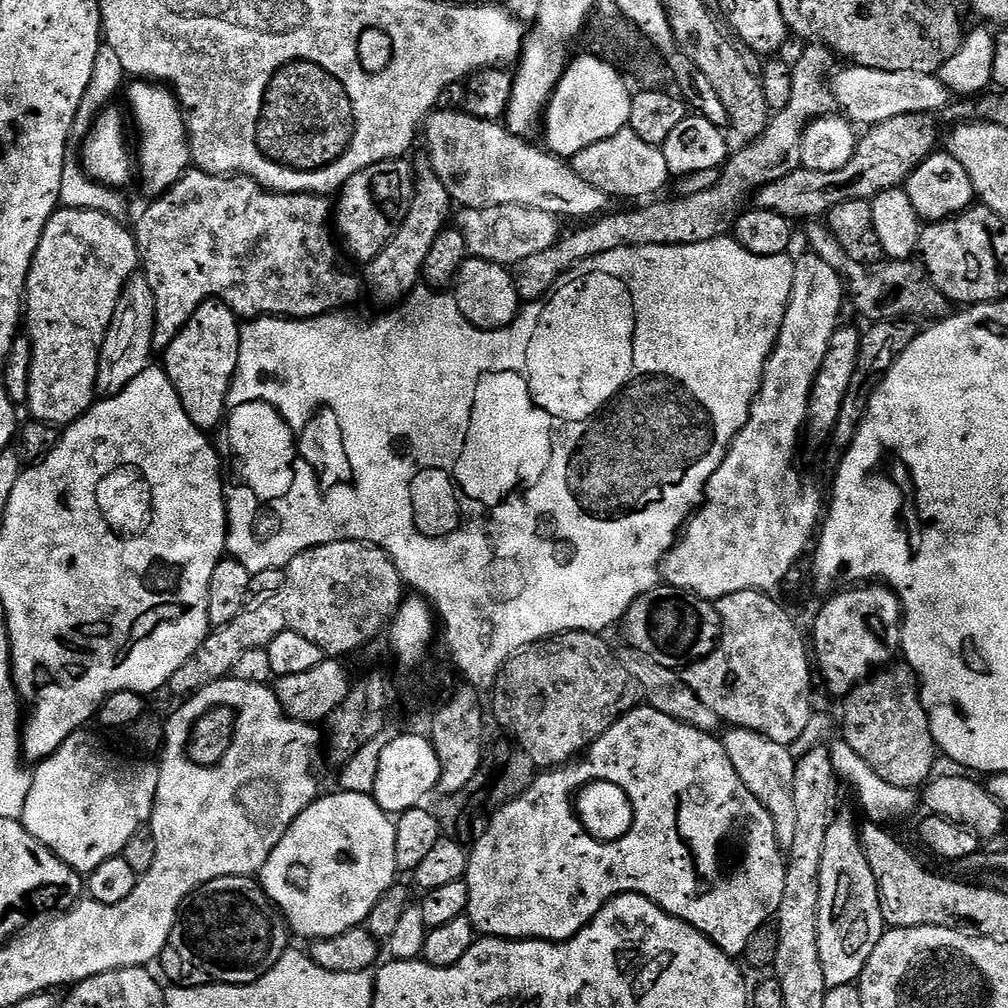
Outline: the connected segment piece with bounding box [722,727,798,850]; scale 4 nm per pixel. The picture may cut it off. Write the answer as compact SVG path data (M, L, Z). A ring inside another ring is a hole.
M729 727L727 731L728 733L723 733L722 739L726 754L730 758L730 766L734 766L734 770L738 770L738 778L742 778L742 782L746 782L746 790L750 790L750 794L754 794L754 798L758 798L758 802L762 802L762 806L766 806L766 810L774 822L774 832L780 847L787 850L790 846L794 846L794 834L798 826L798 809L794 802L794 770L797 757L792 755L789 745L770 742L770 738L766 738L754 730Z

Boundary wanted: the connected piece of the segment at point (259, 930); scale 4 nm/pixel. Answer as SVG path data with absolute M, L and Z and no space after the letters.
M227 876L204 884L188 897L164 948L164 972L184 986L253 984L290 947L290 929L280 907L264 893L259 879Z

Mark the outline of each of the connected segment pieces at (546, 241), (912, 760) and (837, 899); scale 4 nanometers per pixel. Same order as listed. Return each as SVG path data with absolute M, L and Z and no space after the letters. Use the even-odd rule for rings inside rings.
M490 206L489 208L465 208L454 220L455 227L466 238L469 257L505 266L515 266L522 258L531 258L541 250L550 250L562 235L561 221L546 210L534 210L534 206Z
M893 662L875 672L856 687L852 693L843 697L844 741L843 743L858 758L862 758L890 786L920 790L933 779L932 767L936 764L938 749L934 734L930 730L930 718L920 701L920 686L916 673L904 662Z
M837 815L826 834L818 898L818 952L829 988L859 981L866 962L870 962L870 954L874 954L874 946L878 946L885 931L880 888L874 870L870 870L870 862L866 862L860 828L850 817Z

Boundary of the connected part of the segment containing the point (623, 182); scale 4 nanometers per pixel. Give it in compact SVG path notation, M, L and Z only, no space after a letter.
M630 130L623 131L613 131L610 138L606 138L602 142L594 142L594 146L586 146L586 150L582 150L577 156L571 157L572 168L581 178L586 178L586 182L590 182L590 186L598 186L598 190L602 190L609 198L616 198L616 196L655 197L652 195L662 191L664 183L670 180L668 159L664 157L663 151L657 145L642 142L642 138L638 138L638 134L634 134Z

